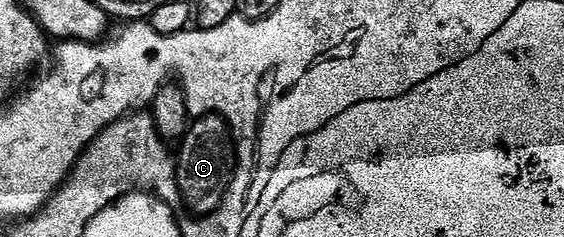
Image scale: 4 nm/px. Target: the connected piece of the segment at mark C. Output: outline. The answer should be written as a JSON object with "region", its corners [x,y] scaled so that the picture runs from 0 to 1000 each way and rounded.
{"region":[[[360,485],[339,515],[337,549],[319,608],[312,654],[312,776],[323,802],[323,840],[346,890],[346,911],[376,903],[397,857],[397,810],[410,785],[408,717],[415,705],[415,603],[408,591],[408,536],[392,485]]]}

